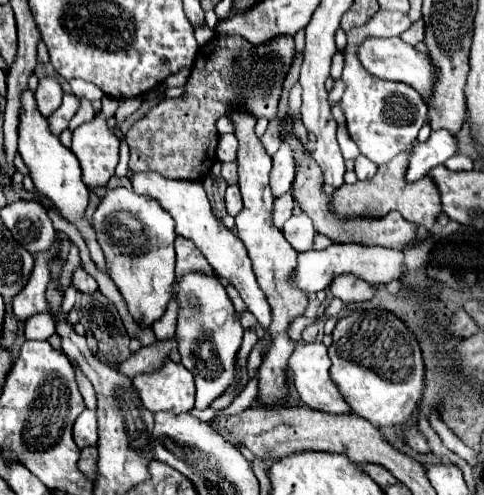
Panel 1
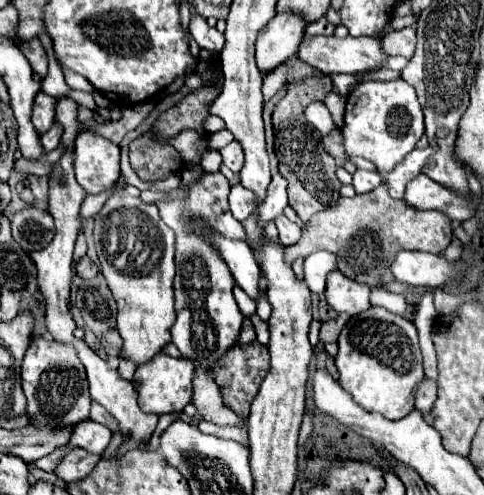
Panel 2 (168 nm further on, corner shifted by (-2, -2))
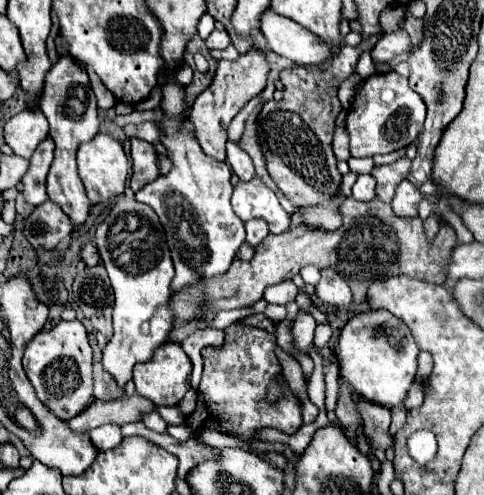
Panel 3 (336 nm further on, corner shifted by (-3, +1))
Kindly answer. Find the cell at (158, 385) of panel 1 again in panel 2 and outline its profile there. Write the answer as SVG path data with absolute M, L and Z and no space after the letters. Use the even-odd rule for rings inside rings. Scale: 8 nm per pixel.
M157 353L149 363L143 363L137 367L133 383L139 393L139 405L147 413L163 415L173 411L183 411L187 403L191 403L193 397L193 377L195 367L193 363L187 363L187 359L173 359L165 353Z

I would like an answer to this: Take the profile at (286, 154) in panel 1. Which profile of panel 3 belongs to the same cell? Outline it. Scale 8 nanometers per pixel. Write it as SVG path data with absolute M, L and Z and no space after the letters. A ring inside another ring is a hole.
M248 220L246 222L246 242L256 248L268 236L268 224L264 220Z

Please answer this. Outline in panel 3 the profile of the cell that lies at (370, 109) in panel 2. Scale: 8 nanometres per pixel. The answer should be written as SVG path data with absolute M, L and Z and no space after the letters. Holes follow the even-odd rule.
M396 72L374 74L362 82L348 110L346 130L350 134L350 154L356 158L364 158L406 148L408 144L416 142L424 118L426 118L426 104L408 86L408 78Z

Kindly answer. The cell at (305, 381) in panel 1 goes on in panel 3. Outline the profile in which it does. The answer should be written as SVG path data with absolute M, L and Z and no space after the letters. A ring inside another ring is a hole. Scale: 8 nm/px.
M414 432L408 438L408 450L410 456L418 462L418 464L428 464L434 456L436 456L436 436L432 436L432 432Z

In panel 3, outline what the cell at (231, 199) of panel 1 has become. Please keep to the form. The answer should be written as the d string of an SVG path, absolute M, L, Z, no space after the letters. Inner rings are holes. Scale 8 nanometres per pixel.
M260 180L238 182L232 194L232 208L240 220L262 218L272 226L272 234L282 234L290 228L290 216L280 206L276 194Z

